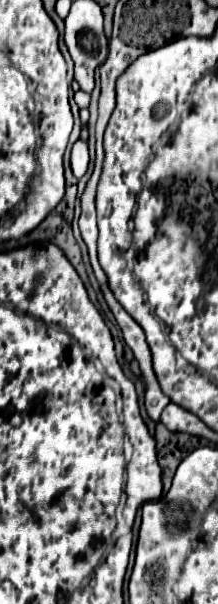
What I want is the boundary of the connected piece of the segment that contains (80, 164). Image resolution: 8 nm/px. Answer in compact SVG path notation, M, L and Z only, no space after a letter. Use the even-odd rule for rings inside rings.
M77 141L77 143L73 145L73 153L71 153L71 169L73 169L73 175L75 175L77 179L81 179L81 177L87 173L87 167L89 167L87 143Z

